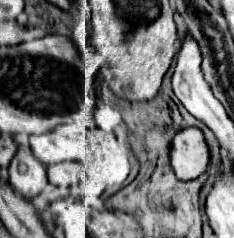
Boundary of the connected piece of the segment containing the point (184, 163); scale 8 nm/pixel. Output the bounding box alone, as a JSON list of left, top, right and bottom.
[171,128,211,180]

